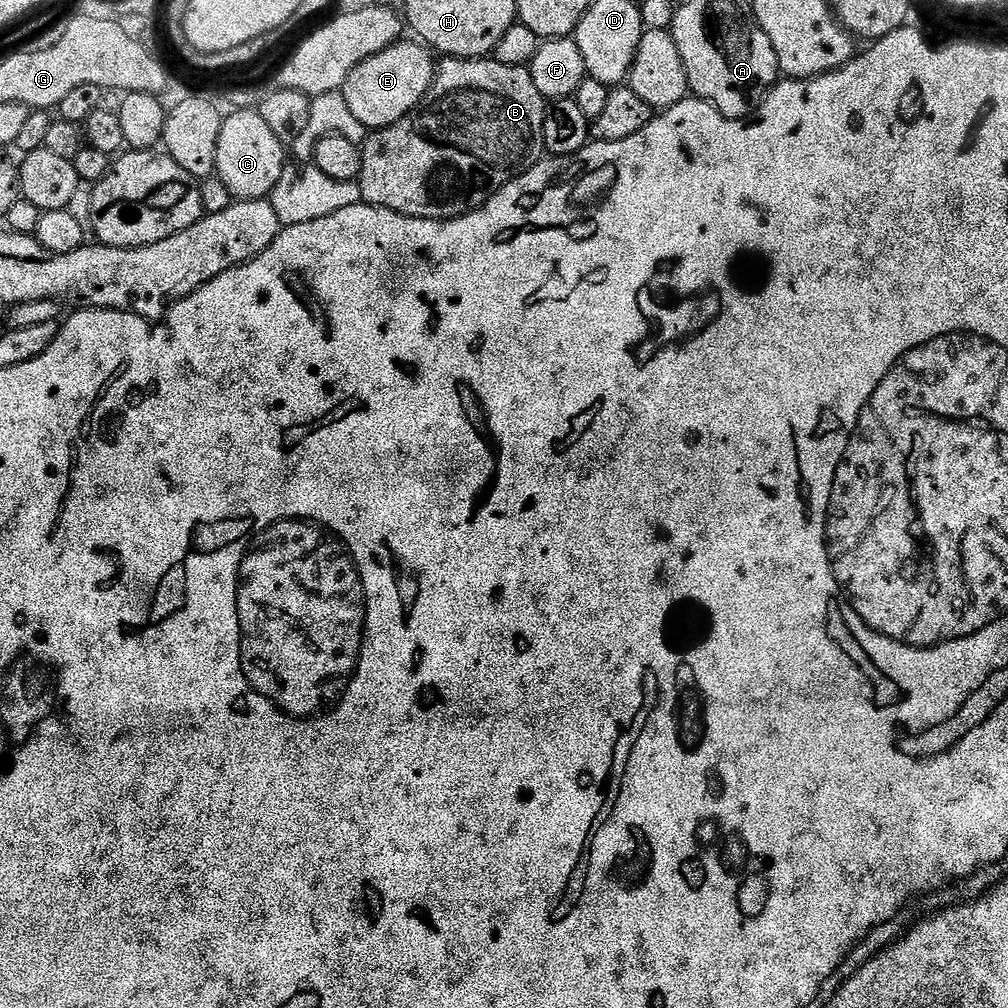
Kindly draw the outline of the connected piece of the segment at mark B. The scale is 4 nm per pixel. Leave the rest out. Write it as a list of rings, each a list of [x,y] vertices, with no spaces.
[[[444,58],[436,64],[436,77],[432,79],[430,90],[426,93],[420,104],[410,114],[406,114],[398,122],[394,122],[385,128],[375,129],[362,145],[362,159],[360,162],[360,198],[365,204],[372,204],[376,208],[394,210],[403,216],[410,218],[422,218],[423,220],[453,220],[459,216],[465,216],[467,212],[478,210],[491,198],[502,186],[506,186],[514,178],[526,174],[545,159],[544,139],[542,138],[542,118],[546,101],[542,94],[538,94],[538,86],[534,86],[534,78],[527,67],[502,66],[495,58],[481,58],[478,60],[457,60]]]

